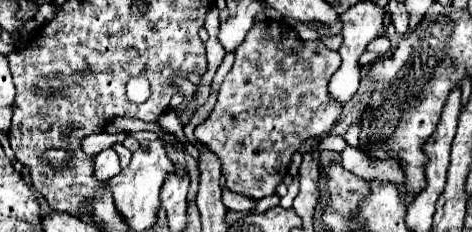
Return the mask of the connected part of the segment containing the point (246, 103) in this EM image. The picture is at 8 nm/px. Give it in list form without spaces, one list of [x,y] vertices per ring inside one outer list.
[[[276,20],[254,22],[252,30],[246,34],[246,40],[236,48],[234,66],[222,82],[212,114],[208,116],[208,120],[194,128],[194,138],[200,144],[206,144],[222,160],[222,170],[232,192],[238,192],[252,200],[274,194],[276,186],[288,174],[292,154],[298,152],[308,138],[318,138],[332,128],[332,124],[340,118],[342,106],[330,100],[328,82],[338,66],[338,52],[326,50],[316,42],[300,40],[290,24]]]

